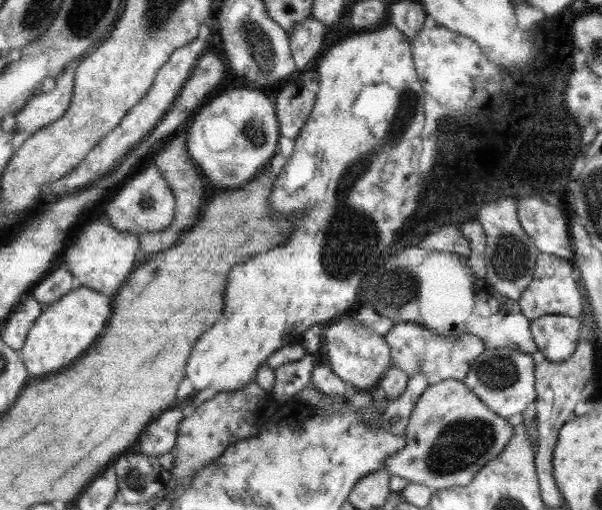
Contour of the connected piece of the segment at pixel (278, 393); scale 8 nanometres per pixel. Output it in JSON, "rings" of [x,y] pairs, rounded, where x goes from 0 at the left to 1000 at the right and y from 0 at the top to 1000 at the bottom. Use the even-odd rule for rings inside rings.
{"rings":[[[510,690],[498,706],[482,708],[455,725],[452,769],[455,784],[467,798],[488,784],[492,771],[515,755],[518,724],[528,702],[528,694]]]}

